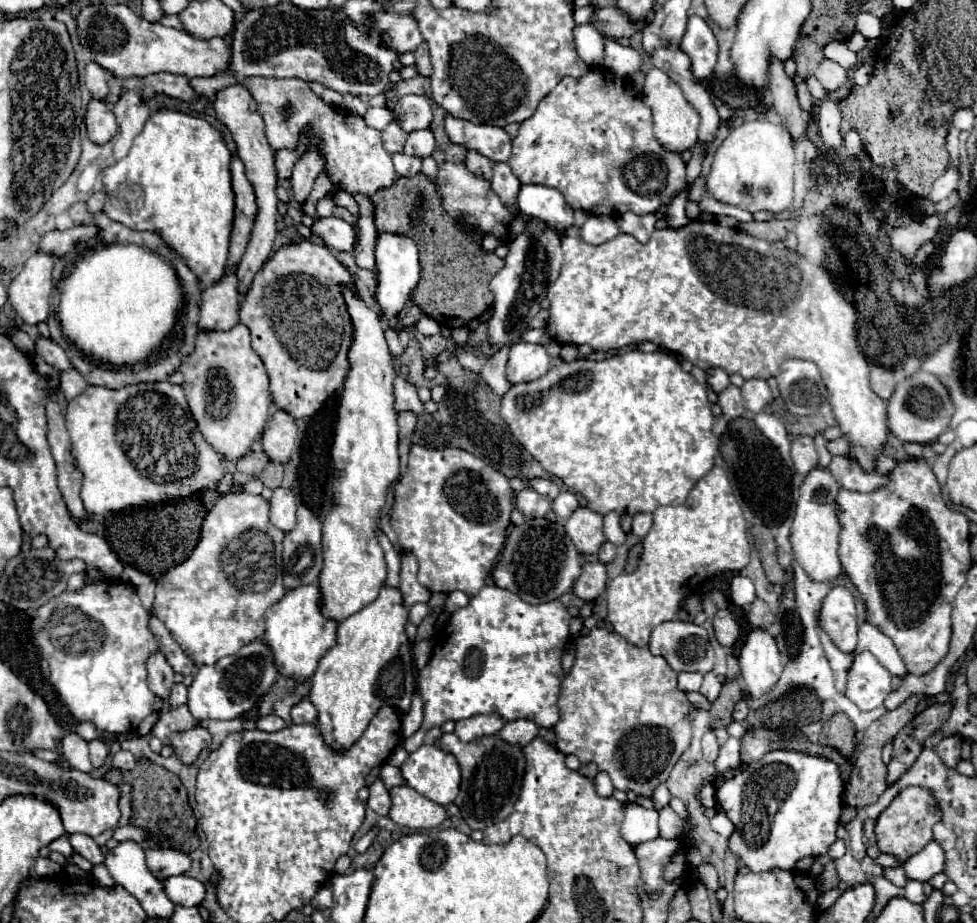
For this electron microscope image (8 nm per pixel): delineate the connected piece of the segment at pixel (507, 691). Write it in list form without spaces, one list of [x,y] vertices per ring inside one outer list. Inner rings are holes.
[[[484,586],[470,598],[468,606],[458,608],[446,626],[438,632],[432,648],[432,658],[418,674],[418,692],[424,702],[424,722],[418,732],[404,740],[406,752],[414,752],[426,730],[442,726],[446,720],[462,720],[476,714],[498,714],[502,720],[532,720],[540,728],[552,728],[558,722],[558,694],[562,672],[562,652],[570,638],[568,634],[570,614],[560,600],[544,604],[526,604],[520,596],[506,592],[498,586]]]

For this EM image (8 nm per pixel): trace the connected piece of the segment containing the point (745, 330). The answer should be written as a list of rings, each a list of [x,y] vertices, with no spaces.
[[[694,220],[694,222],[688,222],[686,226],[682,228],[664,228],[664,230],[654,230],[650,240],[646,244],[638,242],[634,236],[630,234],[618,234],[616,238],[600,244],[600,246],[592,246],[592,244],[586,244],[578,234],[566,234],[562,236],[562,250],[564,250],[564,262],[562,262],[562,270],[560,270],[560,276],[558,280],[550,286],[548,290],[548,300],[550,300],[550,320],[546,324],[546,330],[548,334],[558,340],[560,344],[576,344],[576,346],[582,346],[582,344],[588,344],[592,346],[596,352],[602,350],[618,350],[618,348],[624,348],[624,346],[630,346],[630,344],[638,344],[642,340],[650,340],[654,342],[658,348],[664,348],[666,352],[674,352],[686,360],[690,360],[694,366],[702,368],[702,370],[708,370],[708,368],[722,368],[726,370],[728,374],[734,374],[738,372],[742,378],[750,380],[750,378],[770,378],[770,376],[776,376],[778,374],[778,366],[788,360],[788,358],[802,358],[802,360],[812,360],[818,368],[820,368],[820,374],[822,374],[822,382],[826,384],[828,392],[830,392],[830,406],[834,410],[834,416],[836,416],[836,422],[842,430],[842,436],[848,438],[850,442],[850,456],[860,464],[860,468],[866,472],[866,474],[872,474],[874,472],[874,464],[876,464],[876,458],[878,454],[882,454],[884,446],[886,446],[886,440],[888,440],[888,424],[886,424],[886,402],[876,396],[870,388],[870,382],[868,382],[868,362],[858,346],[858,340],[856,340],[856,310],[838,294],[838,290],[834,288],[834,282],[830,280],[830,274],[820,268],[820,266],[814,266],[810,264],[808,260],[804,258],[798,258],[796,260],[796,252],[784,248],[782,242],[768,242],[768,240],[758,240],[750,234],[746,234],[744,230],[740,228],[724,228],[716,222],[702,222],[702,220]]]

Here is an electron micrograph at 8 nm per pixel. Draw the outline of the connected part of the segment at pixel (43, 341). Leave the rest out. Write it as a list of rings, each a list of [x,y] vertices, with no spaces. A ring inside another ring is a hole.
[[[38,336],[34,342],[34,348],[36,348],[36,354],[40,354],[58,372],[64,372],[70,368],[70,360],[68,360],[66,352],[56,342],[52,342],[50,338]]]

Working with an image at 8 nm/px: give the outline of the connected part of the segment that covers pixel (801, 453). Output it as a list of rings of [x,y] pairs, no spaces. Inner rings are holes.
[[[798,436],[792,442],[792,460],[802,476],[818,468],[818,454],[814,448],[814,440],[810,436]]]

